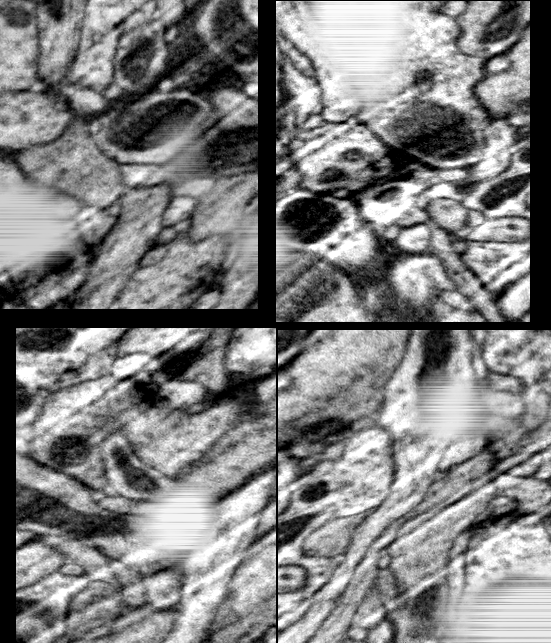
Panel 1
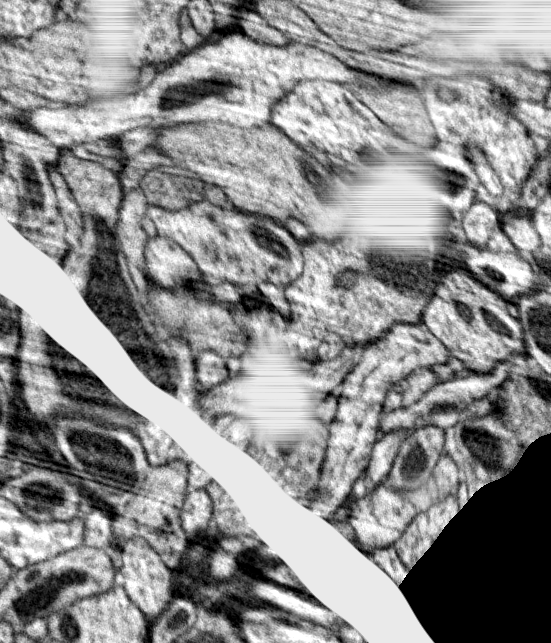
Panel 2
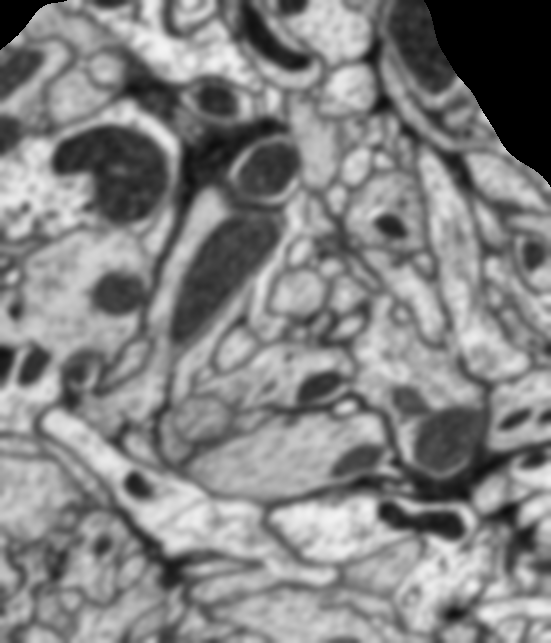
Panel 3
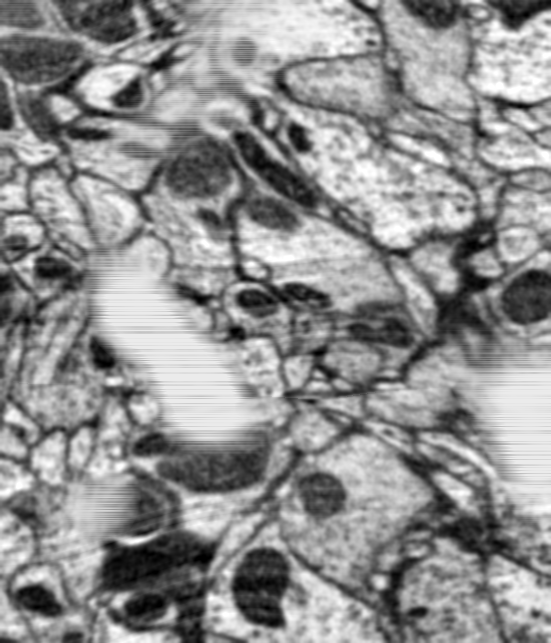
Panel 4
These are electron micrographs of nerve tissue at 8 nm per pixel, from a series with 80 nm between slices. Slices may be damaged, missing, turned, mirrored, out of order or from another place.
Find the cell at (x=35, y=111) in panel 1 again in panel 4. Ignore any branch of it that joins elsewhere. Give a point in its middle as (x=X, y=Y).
(x=0, y=547)

